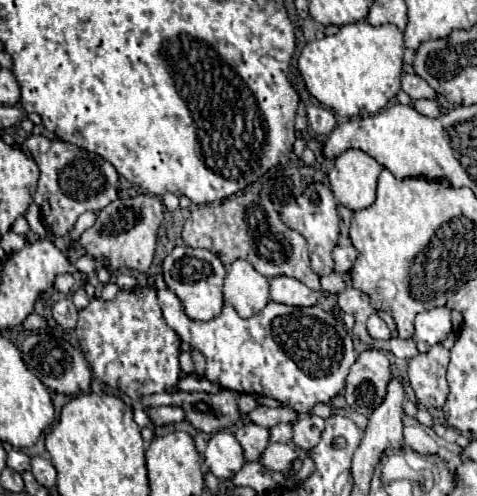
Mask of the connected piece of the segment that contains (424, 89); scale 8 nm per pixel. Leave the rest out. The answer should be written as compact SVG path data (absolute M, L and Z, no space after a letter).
M404 72L402 78L400 78L400 82L402 82L402 90L410 98L430 98L430 100L436 98L436 92L422 78L418 78L416 74L406 74Z

